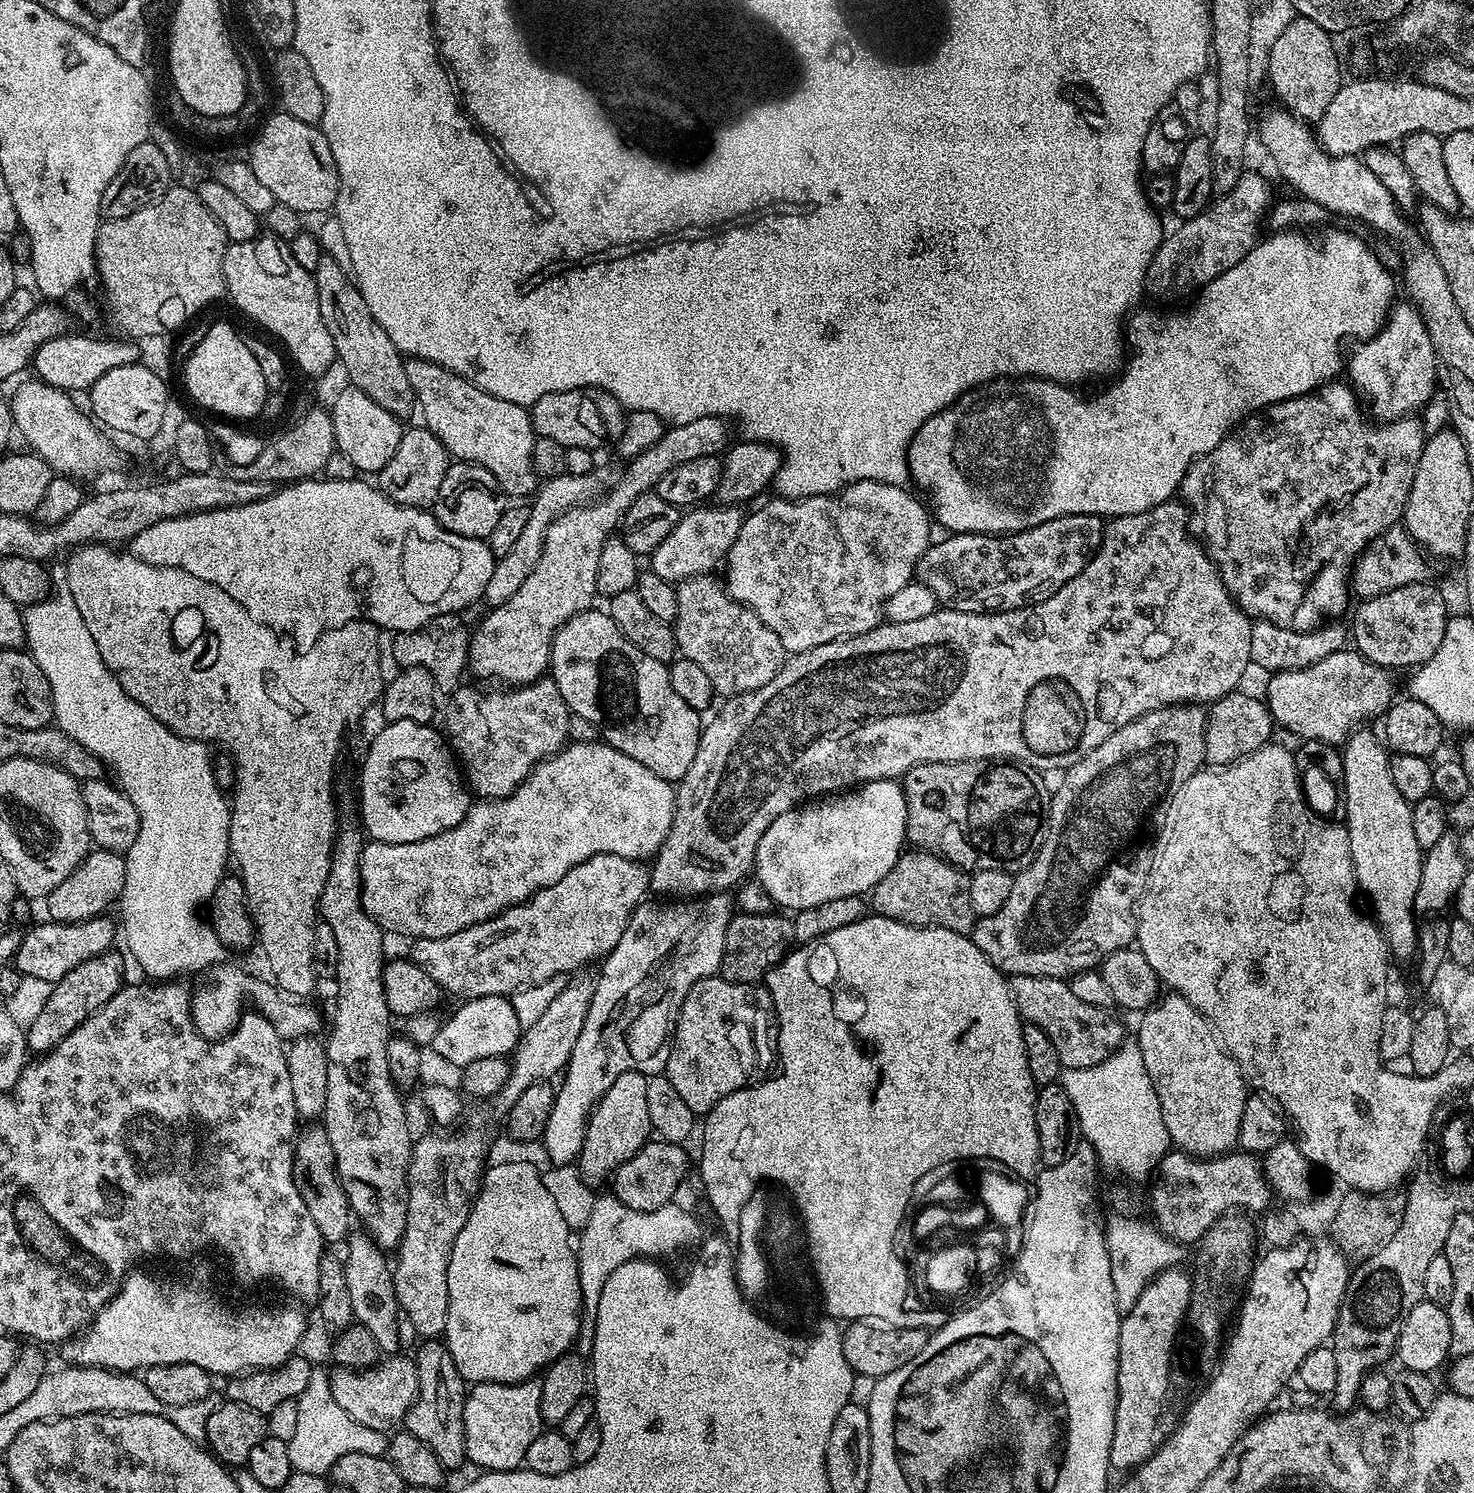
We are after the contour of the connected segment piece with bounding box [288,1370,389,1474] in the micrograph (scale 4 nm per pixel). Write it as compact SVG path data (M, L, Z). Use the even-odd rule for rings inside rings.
M313 1370L306 1390L302 1390L300 1399L296 1401L298 1422L295 1433L288 1440L290 1462L298 1472L331 1473L334 1462L346 1454L374 1454L384 1456L388 1450L389 1437L378 1430L370 1430L370 1426L362 1426L338 1402L334 1402L334 1394L330 1390L327 1371Z

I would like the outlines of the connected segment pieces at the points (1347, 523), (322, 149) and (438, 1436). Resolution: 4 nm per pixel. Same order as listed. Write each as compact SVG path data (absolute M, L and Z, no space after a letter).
M1329 382L1314 392L1283 400L1272 404L1269 408L1261 408L1259 412L1252 413L1247 420L1237 424L1222 442L1218 442L1218 446L1214 446L1210 454L1199 456L1188 467L1178 493L1179 499L1188 509L1188 531L1203 544L1204 551L1215 562L1216 569L1220 572L1222 582L1231 594L1233 602L1249 618L1269 620L1280 627L1294 631L1307 632L1308 629L1314 629L1333 618L1344 616L1342 614L1348 604L1348 596L1350 597L1350 577L1356 559L1374 538L1378 538L1387 528L1397 527L1401 523L1426 439L1426 431L1424 432L1423 426L1416 421L1415 415L1403 416L1401 420L1367 424L1363 414L1360 413L1361 401L1357 393L1347 383L1344 383L1345 385L1336 383Z
M276 110L252 144L250 163L257 178L274 194L276 203L301 214L335 209L340 175L330 154L330 142L314 124L298 122L289 112Z
M428 1338L414 1353L418 1370L418 1394L412 1409L404 1416L403 1427L414 1438L422 1438L430 1450L444 1464L445 1469L452 1470L460 1463L465 1463L466 1442L464 1441L464 1398L466 1381L458 1374L454 1358L447 1344L440 1338Z

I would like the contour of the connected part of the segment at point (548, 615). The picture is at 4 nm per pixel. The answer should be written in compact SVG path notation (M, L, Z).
M707 416L669 427L650 450L627 461L628 473L617 484L615 481L599 498L563 512L546 530L538 566L534 566L530 578L522 582L518 594L502 607L491 609L487 613L489 616L471 633L468 645L471 667L500 668L507 656L516 656L516 664L504 672L509 685L533 684L541 679L550 668L556 631L570 618L593 607L592 599L598 596L596 575L602 546L617 531L630 502L643 492L653 491L662 474L685 462L707 456L719 457L734 440L728 424L731 423L725 417Z

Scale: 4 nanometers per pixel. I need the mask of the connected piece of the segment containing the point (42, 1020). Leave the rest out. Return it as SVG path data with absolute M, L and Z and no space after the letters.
M116 950L103 952L101 956L90 958L82 962L82 966L74 966L66 978L57 980L52 992L44 1000L44 1005L36 1012L32 1021L27 1021L26 1035L28 1051L32 1054L47 1054L62 1042L62 1038L72 1035L74 1029L82 1022L86 1022L99 1008L106 1006L114 994L126 983L124 977L125 957L119 956Z

